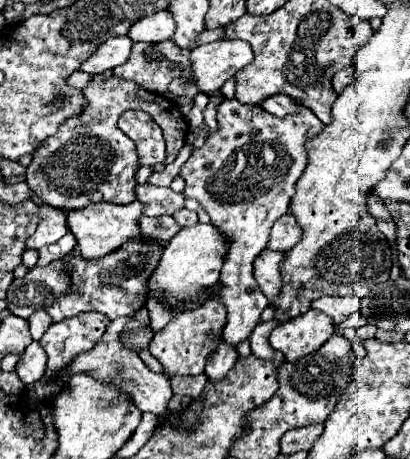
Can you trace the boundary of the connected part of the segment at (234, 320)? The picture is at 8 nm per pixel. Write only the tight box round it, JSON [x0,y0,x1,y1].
[180,99,324,347]

